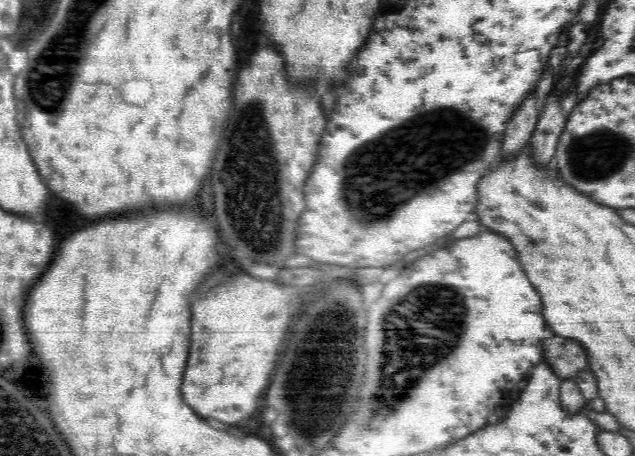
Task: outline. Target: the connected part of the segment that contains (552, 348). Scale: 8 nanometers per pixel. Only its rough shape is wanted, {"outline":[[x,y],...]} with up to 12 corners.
{"outline":[[543,341],[545,363],[563,380],[588,365],[578,341]]}

